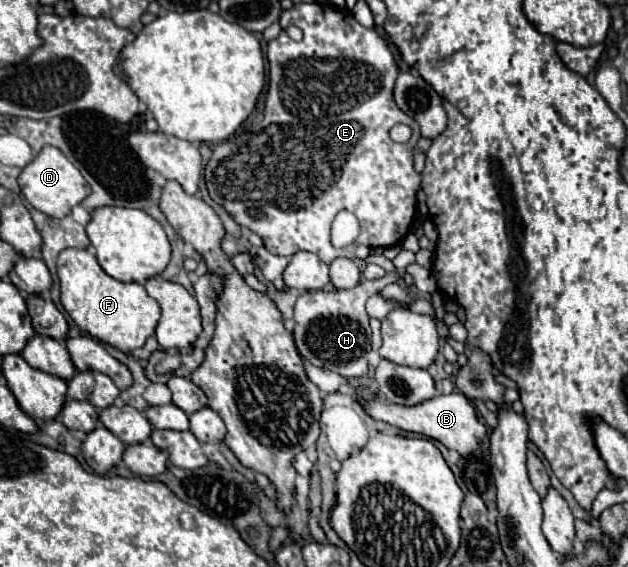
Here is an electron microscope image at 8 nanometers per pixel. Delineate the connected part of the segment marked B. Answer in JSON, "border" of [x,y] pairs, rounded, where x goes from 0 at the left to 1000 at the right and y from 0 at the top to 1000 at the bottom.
{"border":[[[718,691],[712,698],[693,698],[680,709],[654,716],[654,720],[632,716],[632,713],[619,716],[607,702],[604,705],[584,705],[581,723],[597,741],[610,741],[610,744],[616,744],[623,751],[632,751],[639,758],[689,772],[689,776],[702,780],[709,790],[728,794],[734,804],[750,804],[756,794],[763,794],[766,776],[775,769],[775,751],[766,748],[756,737],[756,720],[753,720],[750,705],[744,698],[737,698],[734,691]]]}

